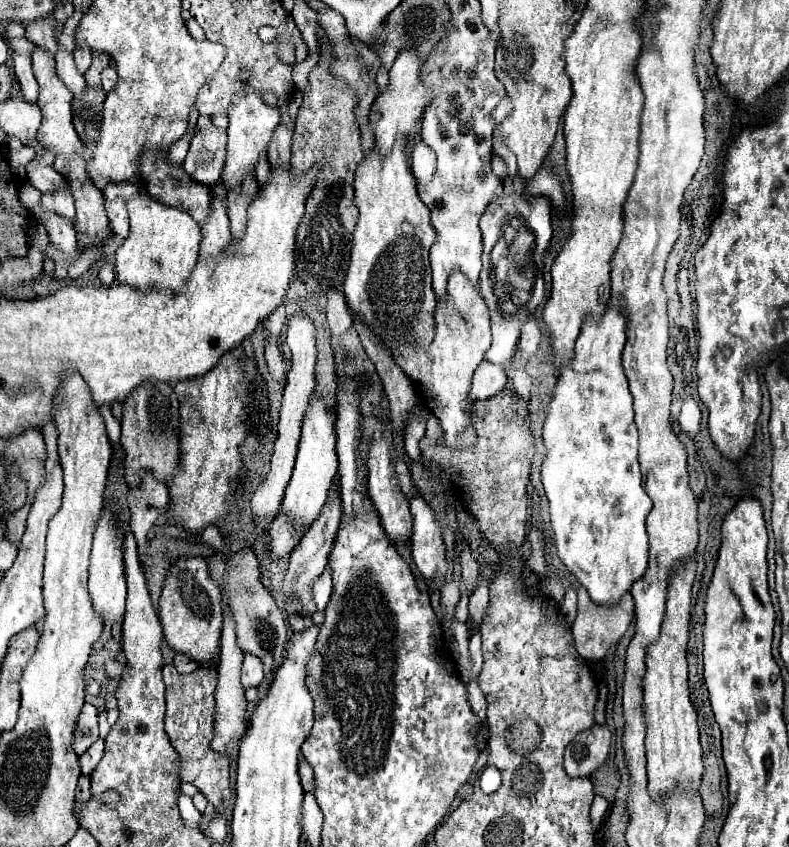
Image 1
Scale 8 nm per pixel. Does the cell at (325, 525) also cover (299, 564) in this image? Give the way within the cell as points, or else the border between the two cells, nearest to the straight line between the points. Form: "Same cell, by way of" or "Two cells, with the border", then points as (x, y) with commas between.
Same cell, by way of (309, 541)

